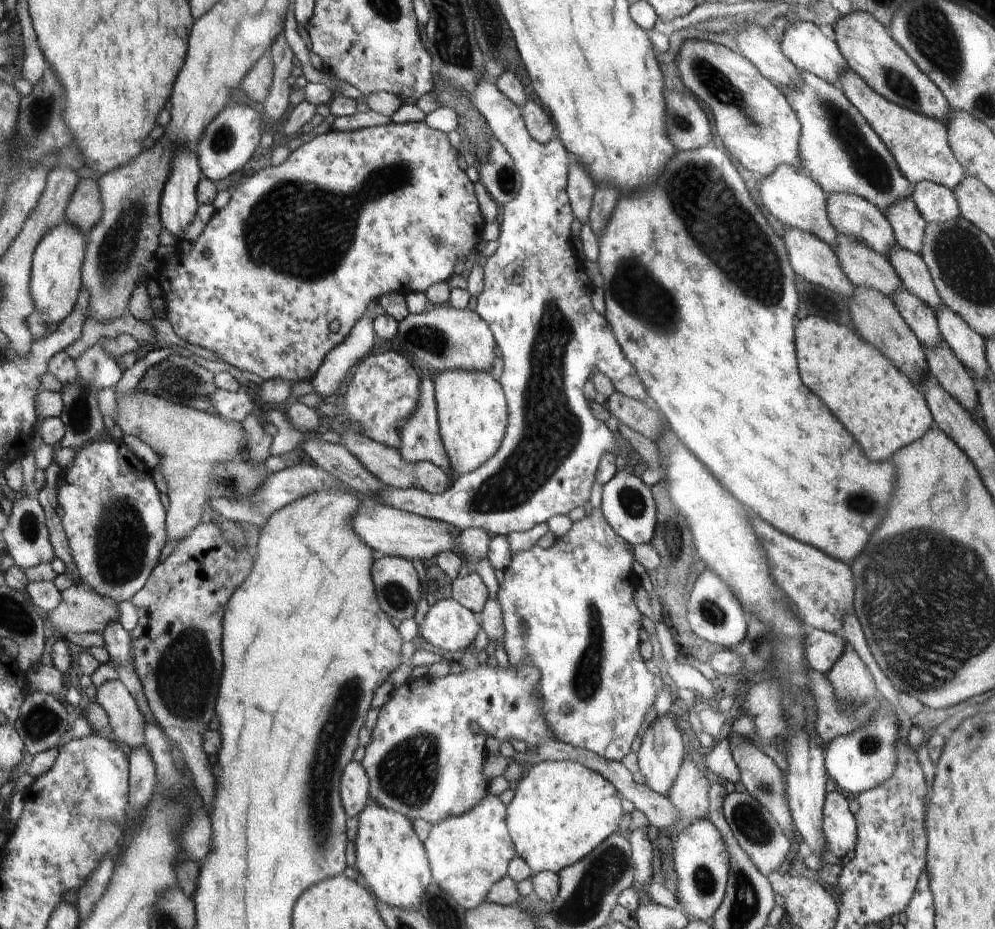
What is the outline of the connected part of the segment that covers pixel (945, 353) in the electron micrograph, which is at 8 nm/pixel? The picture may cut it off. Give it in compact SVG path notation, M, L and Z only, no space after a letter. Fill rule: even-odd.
M943 341L938 348L924 348L929 363L929 373L941 383L948 394L970 412L978 412L978 392L974 379L954 352Z

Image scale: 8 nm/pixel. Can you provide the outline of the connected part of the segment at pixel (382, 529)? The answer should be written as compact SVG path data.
M369 501L361 503L361 508L358 509L353 518L353 530L369 544L377 555L402 557L412 561L414 559L429 560L440 556L442 553L453 552L466 561L470 572L481 575L485 585L488 587L489 596L497 598L499 585L490 561L488 558L482 558L482 560L474 562L474 558L470 558L470 554L466 554L466 550L462 550L460 535L452 532L449 526L449 523L440 522L437 519L426 518L388 505L377 505Z

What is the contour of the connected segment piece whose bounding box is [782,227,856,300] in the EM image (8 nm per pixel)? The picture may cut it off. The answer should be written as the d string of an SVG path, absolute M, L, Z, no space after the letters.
M786 227L785 229L786 233L782 238L785 239L785 245L788 247L789 261L793 263L794 270L804 280L816 284L816 286L819 284L822 288L826 288L826 290L832 290L834 294L842 296L845 300L852 298L856 292L856 286L853 282L850 282L833 247L826 242L822 242L822 239L818 238L817 235L810 234L810 232L798 230L798 228Z

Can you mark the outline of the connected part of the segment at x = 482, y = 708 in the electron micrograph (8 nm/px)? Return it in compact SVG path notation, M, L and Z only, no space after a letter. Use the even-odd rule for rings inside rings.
M486 663L476 670L465 669L458 675L426 676L422 682L416 682L420 686L402 684L379 708L370 743L365 746L364 758L360 762L369 778L370 800L386 810L406 816L408 820L426 820L431 825L474 810L488 793L489 780L485 778L485 762L490 757L485 747L488 736L500 742L522 740L530 747L555 739L545 714L542 714L540 682L541 670L532 664L510 665L506 670L506 667Z

